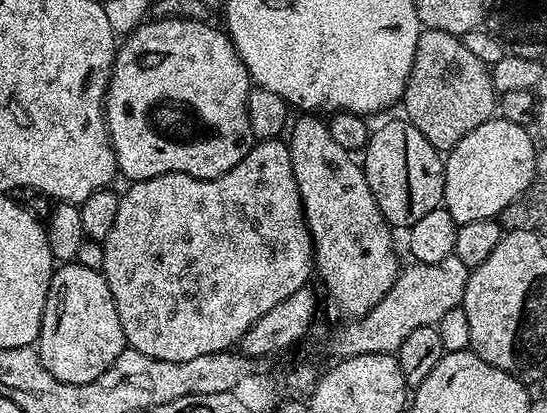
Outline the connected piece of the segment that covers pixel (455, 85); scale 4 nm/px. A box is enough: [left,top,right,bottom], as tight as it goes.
[405,30,496,150]

